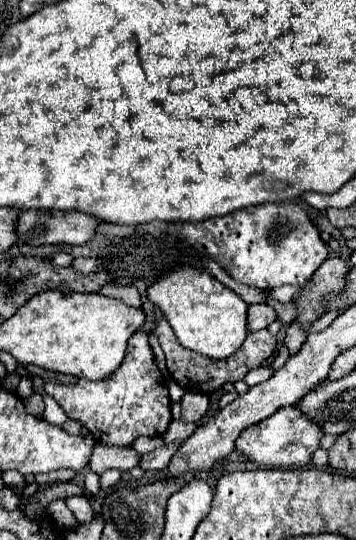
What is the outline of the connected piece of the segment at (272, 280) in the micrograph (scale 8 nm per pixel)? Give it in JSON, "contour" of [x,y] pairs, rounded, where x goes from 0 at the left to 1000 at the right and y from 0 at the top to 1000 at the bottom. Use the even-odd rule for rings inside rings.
{"contour":[[[826,372],[736,376],[562,413],[489,413],[472,417],[472,428],[494,443],[517,435],[517,446],[534,457],[590,472],[663,520],[736,539],[787,528],[854,531],[921,476],[921,461],[899,443],[893,424]]]}

